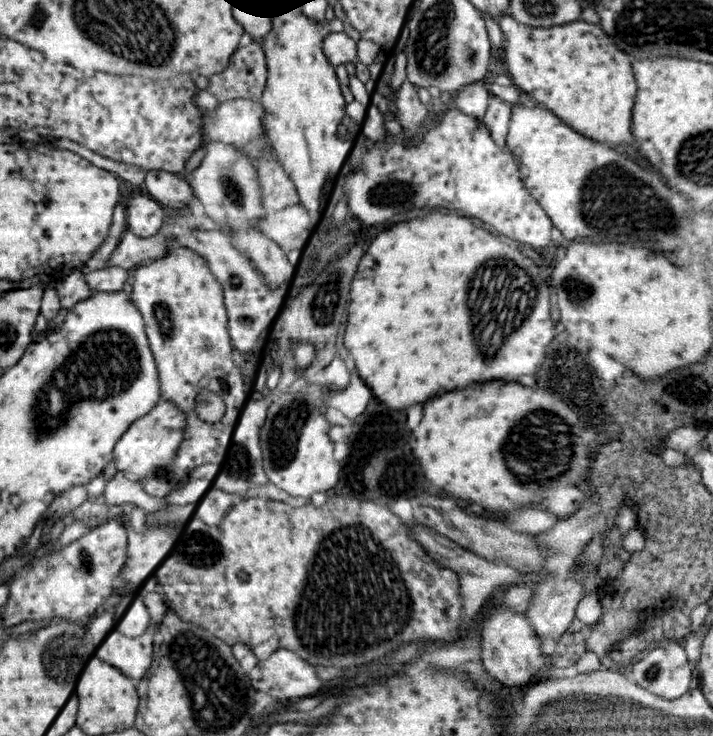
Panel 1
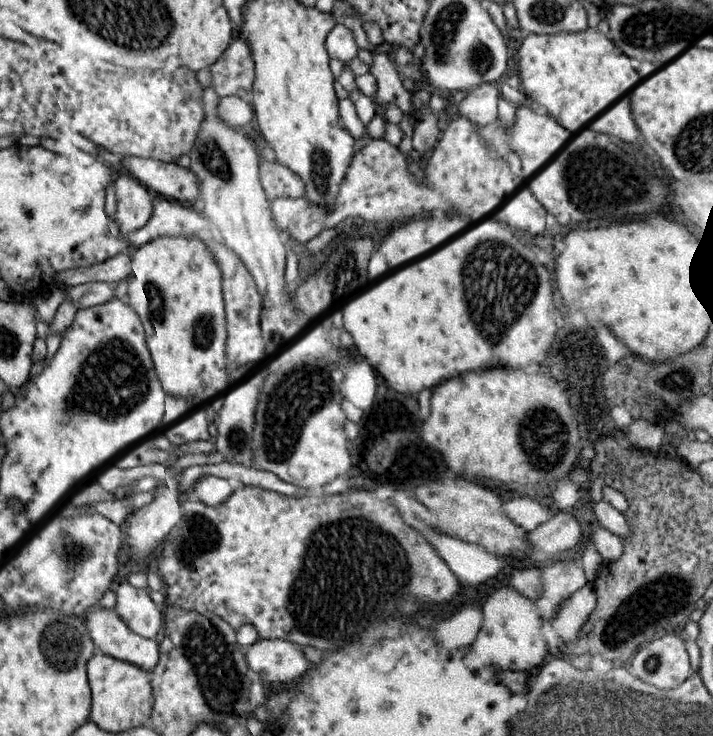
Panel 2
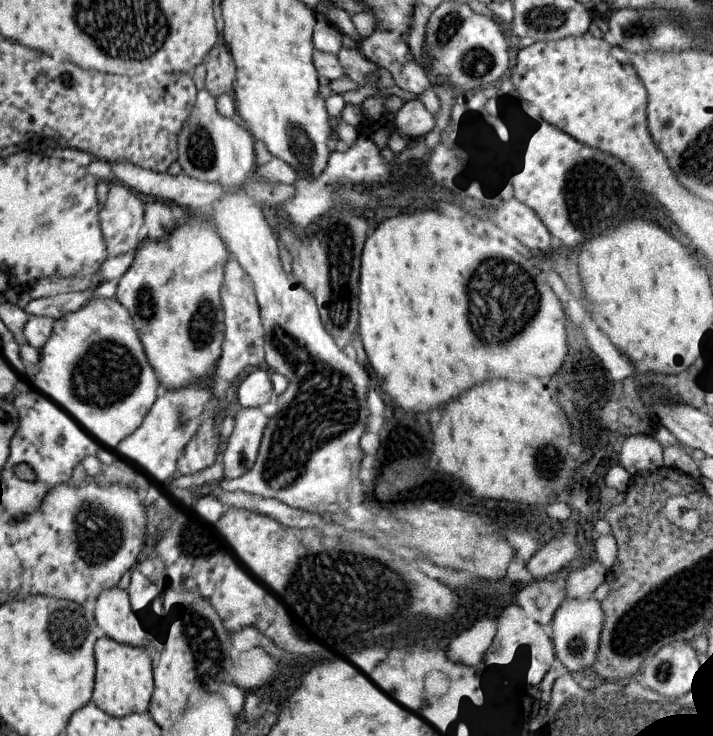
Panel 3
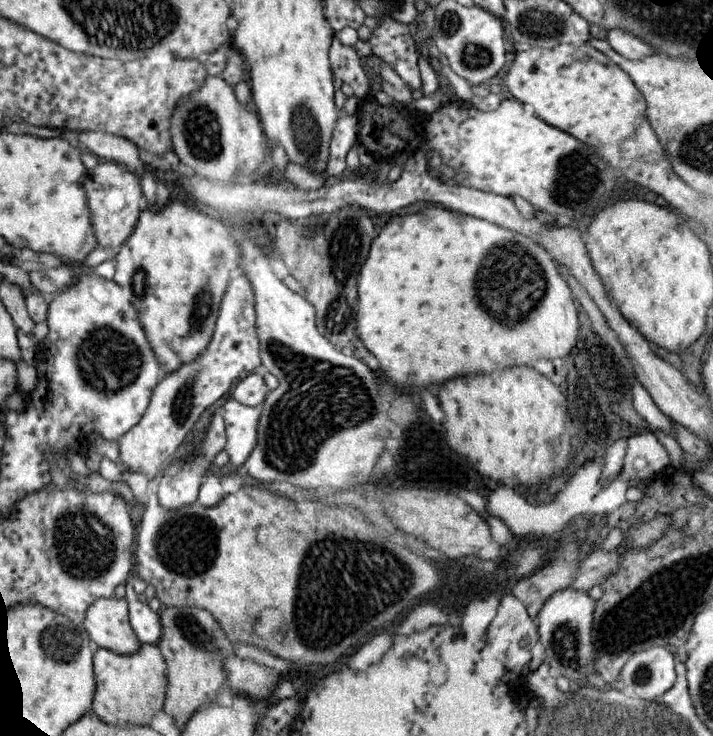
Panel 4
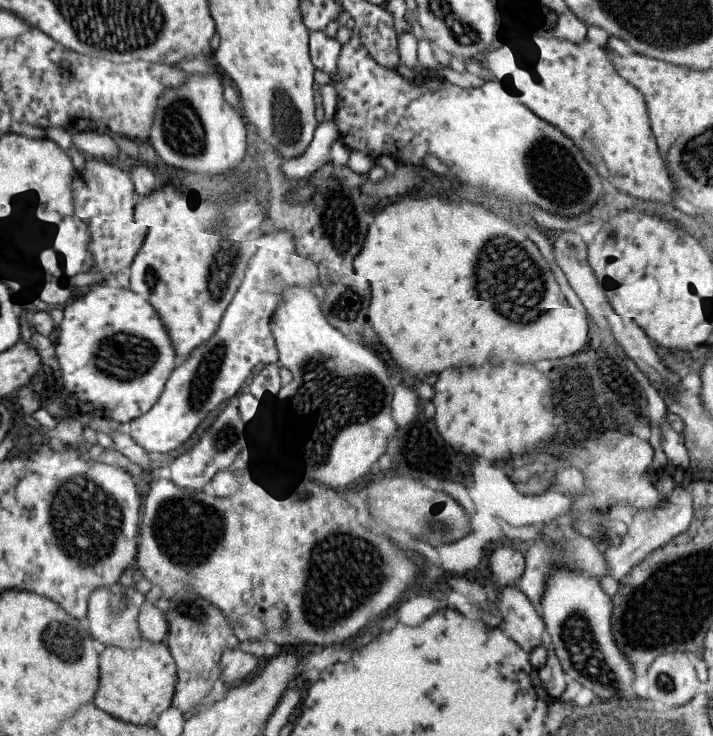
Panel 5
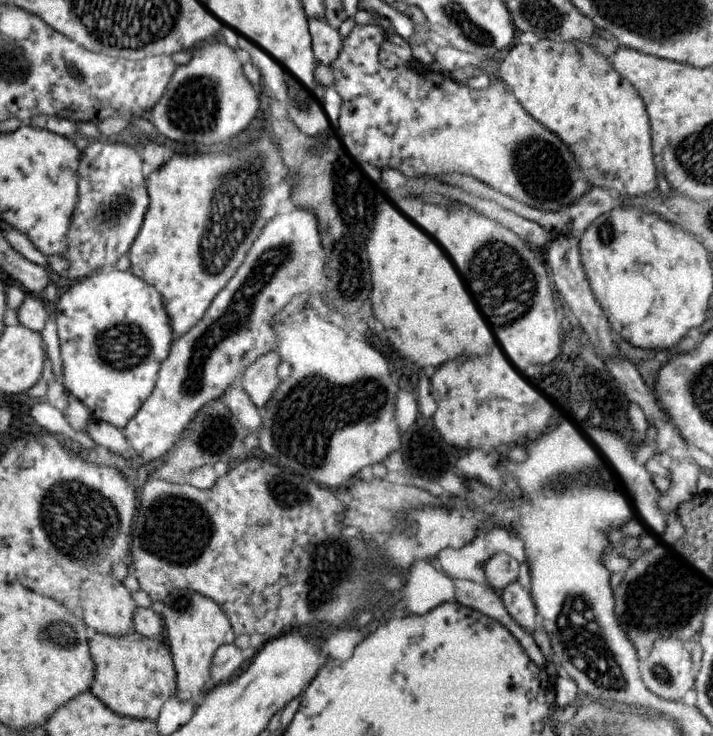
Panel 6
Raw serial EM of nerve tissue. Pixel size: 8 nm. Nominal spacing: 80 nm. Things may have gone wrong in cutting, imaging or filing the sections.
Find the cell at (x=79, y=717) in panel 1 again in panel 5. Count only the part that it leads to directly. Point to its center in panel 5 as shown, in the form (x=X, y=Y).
(x=137, y=686)

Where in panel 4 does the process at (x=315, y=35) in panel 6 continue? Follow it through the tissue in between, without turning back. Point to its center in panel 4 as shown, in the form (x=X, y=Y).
(x=344, y=59)

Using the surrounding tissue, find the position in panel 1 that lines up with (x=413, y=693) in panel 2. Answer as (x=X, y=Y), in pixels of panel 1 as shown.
(x=425, y=710)

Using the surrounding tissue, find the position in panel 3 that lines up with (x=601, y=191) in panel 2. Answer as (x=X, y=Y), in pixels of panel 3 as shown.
(x=604, y=213)

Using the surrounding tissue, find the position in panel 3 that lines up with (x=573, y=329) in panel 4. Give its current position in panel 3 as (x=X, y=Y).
(x=566, y=345)

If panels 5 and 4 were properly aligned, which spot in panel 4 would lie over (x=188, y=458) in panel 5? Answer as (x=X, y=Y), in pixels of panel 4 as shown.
(x=176, y=467)

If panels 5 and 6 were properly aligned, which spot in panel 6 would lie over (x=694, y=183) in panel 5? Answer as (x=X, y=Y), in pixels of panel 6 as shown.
(x=692, y=181)

